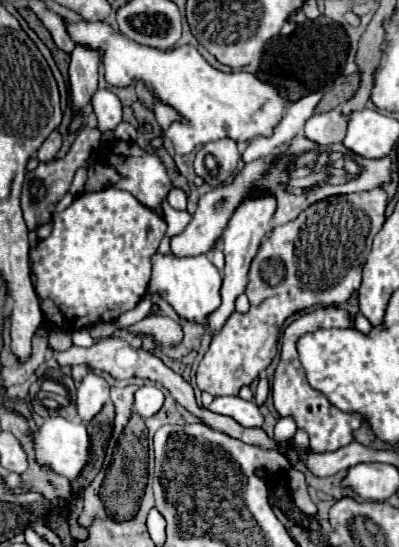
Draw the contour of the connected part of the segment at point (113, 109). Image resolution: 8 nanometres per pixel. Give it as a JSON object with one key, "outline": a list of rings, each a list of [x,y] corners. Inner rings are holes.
{"outline":[[[98,89],[94,93],[92,107],[94,107],[94,113],[98,117],[98,129],[100,131],[116,129],[116,125],[122,121],[120,99],[108,89]]]}

